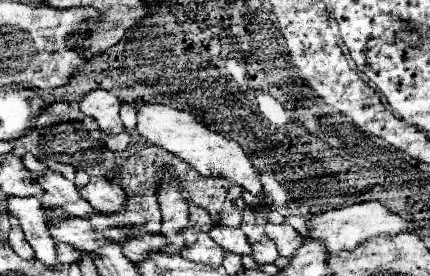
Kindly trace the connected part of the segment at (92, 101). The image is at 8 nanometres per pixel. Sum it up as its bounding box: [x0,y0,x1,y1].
[80,88,124,134]

